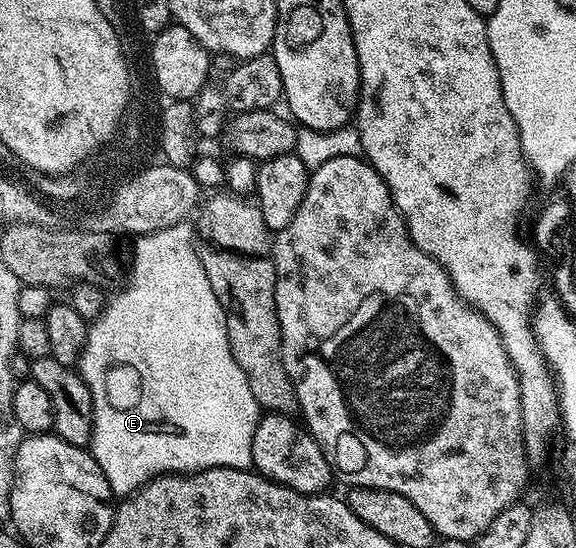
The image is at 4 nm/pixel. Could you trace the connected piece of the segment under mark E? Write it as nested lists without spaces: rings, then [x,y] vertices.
[[[182,223],[166,229],[157,229],[136,238],[137,246],[133,249],[133,278],[129,286],[110,300],[104,312],[92,322],[87,335],[85,350],[79,362],[81,378],[89,384],[93,393],[93,439],[91,452],[99,463],[101,474],[113,488],[118,498],[124,499],[137,492],[154,477],[166,475],[188,475],[200,469],[243,469],[248,470],[253,464],[251,455],[251,439],[255,439],[255,427],[259,420],[259,406],[255,395],[251,395],[251,387],[247,387],[247,375],[243,375],[243,367],[235,363],[235,355],[231,355],[231,347],[227,339],[227,323],[225,307],[219,303],[215,291],[205,274],[201,257],[195,244],[195,229],[192,224]]]

